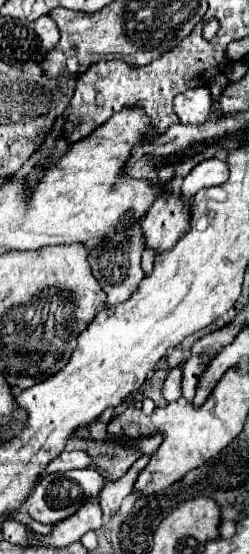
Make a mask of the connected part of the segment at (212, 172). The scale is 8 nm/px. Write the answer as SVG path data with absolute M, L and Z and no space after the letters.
M211 158L201 162L199 166L195 166L183 180L181 184L181 200L189 202L199 190L209 188L209 186L217 186L221 182L225 182L225 178L229 176L229 168L225 166L223 160Z

